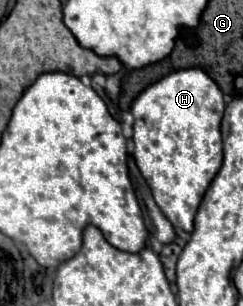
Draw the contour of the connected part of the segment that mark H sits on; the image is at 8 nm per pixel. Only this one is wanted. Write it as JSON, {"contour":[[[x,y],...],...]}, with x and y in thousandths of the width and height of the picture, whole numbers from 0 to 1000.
{"contour":[[[741,225],[593,291],[543,337],[535,363],[551,376],[551,520],[626,624],[642,670],[716,742],[790,761],[815,670],[864,592],[914,546],[905,389],[922,369],[922,317],[905,284],[831,225]]]}

